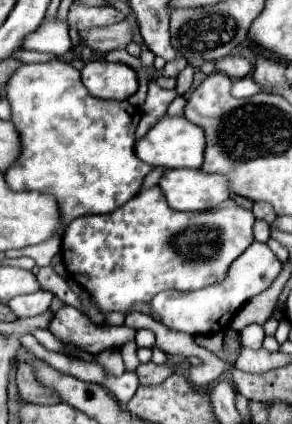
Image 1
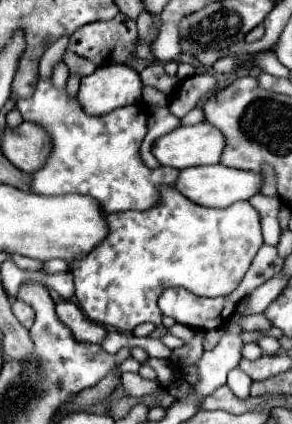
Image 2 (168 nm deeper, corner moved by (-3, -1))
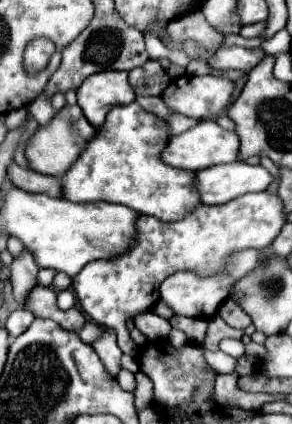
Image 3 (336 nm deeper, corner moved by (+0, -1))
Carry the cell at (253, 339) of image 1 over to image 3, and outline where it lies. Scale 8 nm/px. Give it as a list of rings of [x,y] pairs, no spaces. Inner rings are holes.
[[[224,339],[222,343],[220,343],[220,349],[224,351],[224,353],[228,353],[228,355],[232,355],[232,357],[242,357],[244,353],[246,353],[246,347],[244,347],[244,343],[242,341],[238,341],[238,339]]]

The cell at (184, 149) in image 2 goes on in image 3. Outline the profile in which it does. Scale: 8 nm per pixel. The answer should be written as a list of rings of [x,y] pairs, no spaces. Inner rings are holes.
[[[204,119],[196,127],[188,129],[186,133],[176,135],[176,137],[170,137],[170,141],[162,149],[160,157],[170,167],[178,167],[178,169],[186,169],[186,171],[200,171],[200,169],[206,169],[210,165],[236,161],[238,143],[240,141],[236,139],[236,133],[234,131],[226,131],[226,129],[218,127],[212,119]],[[226,149],[230,149],[230,151],[226,151]],[[164,151],[168,151],[168,153],[164,153]]]

